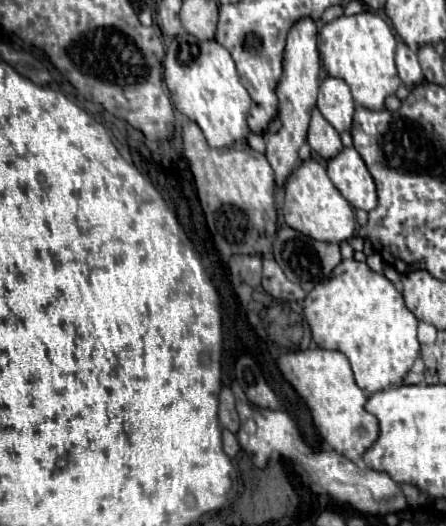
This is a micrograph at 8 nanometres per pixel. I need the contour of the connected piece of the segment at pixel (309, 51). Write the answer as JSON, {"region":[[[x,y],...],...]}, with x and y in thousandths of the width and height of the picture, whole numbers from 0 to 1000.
{"region":[[[697,32],[670,36],[650,55],[639,87],[639,112],[635,112],[635,146],[621,162],[621,184],[626,184],[626,226],[635,241],[617,257],[594,257],[599,276],[599,306],[608,310],[617,325],[621,352],[635,352],[648,329],[657,325],[670,295],[670,279],[688,264],[693,226],[697,211],[706,203],[711,169],[715,169],[715,135],[720,135],[720,112],[711,91],[713,55]]]}

